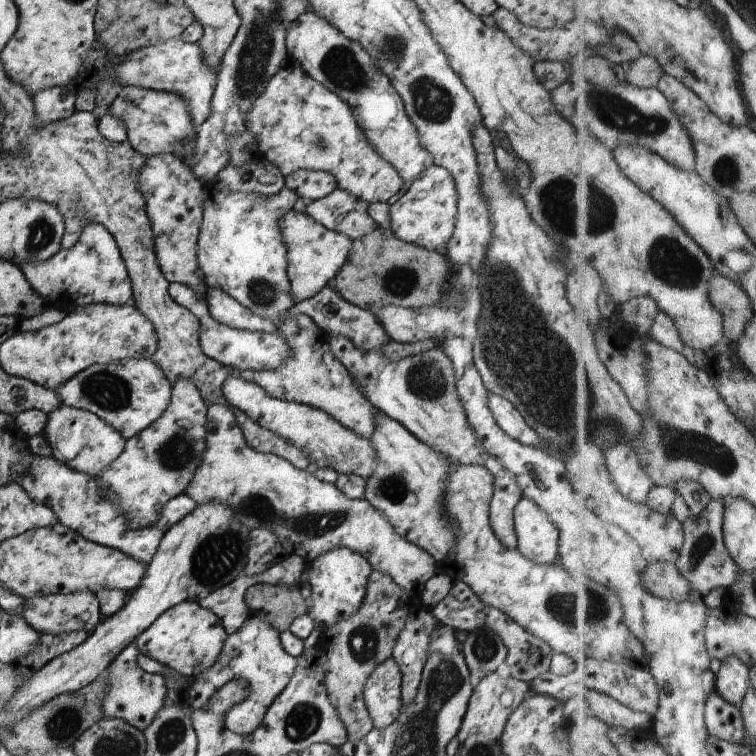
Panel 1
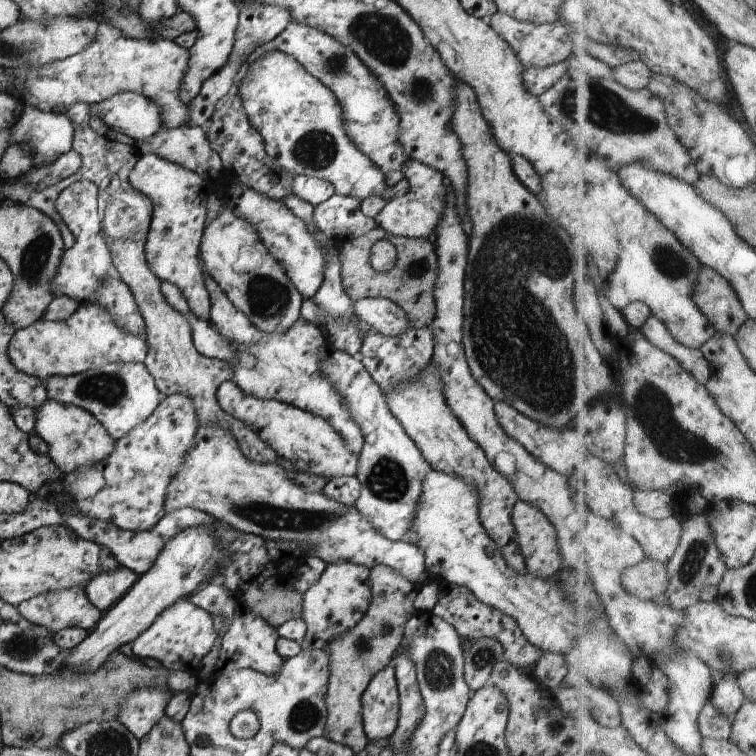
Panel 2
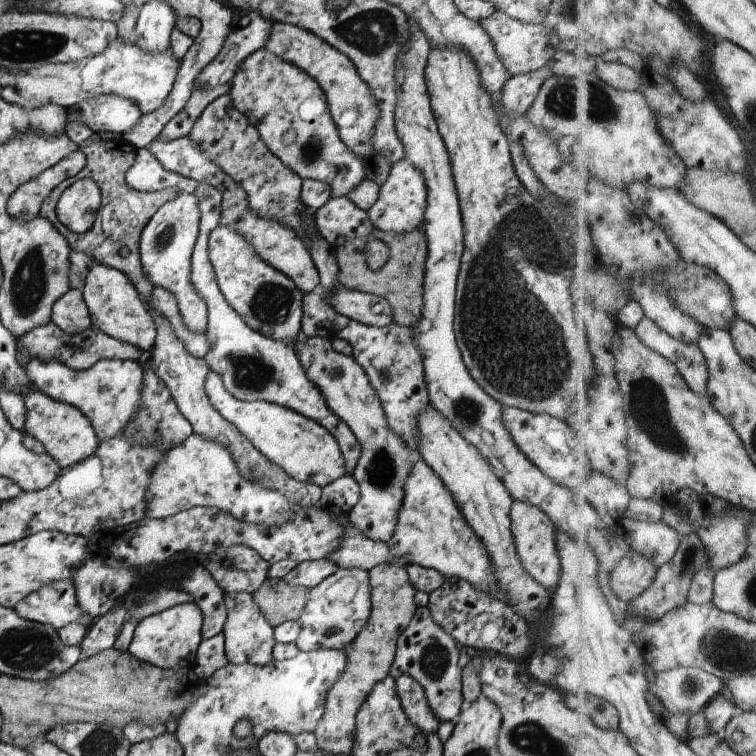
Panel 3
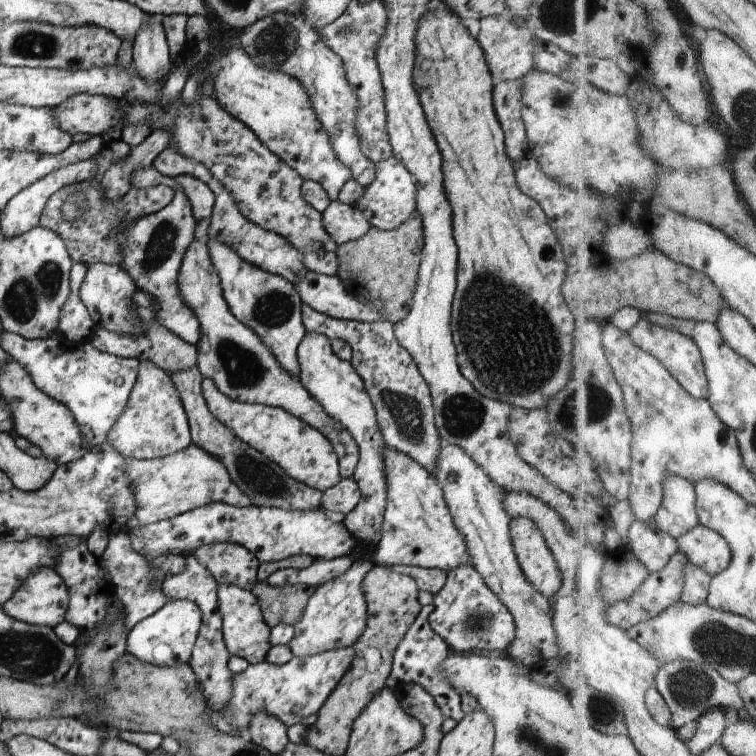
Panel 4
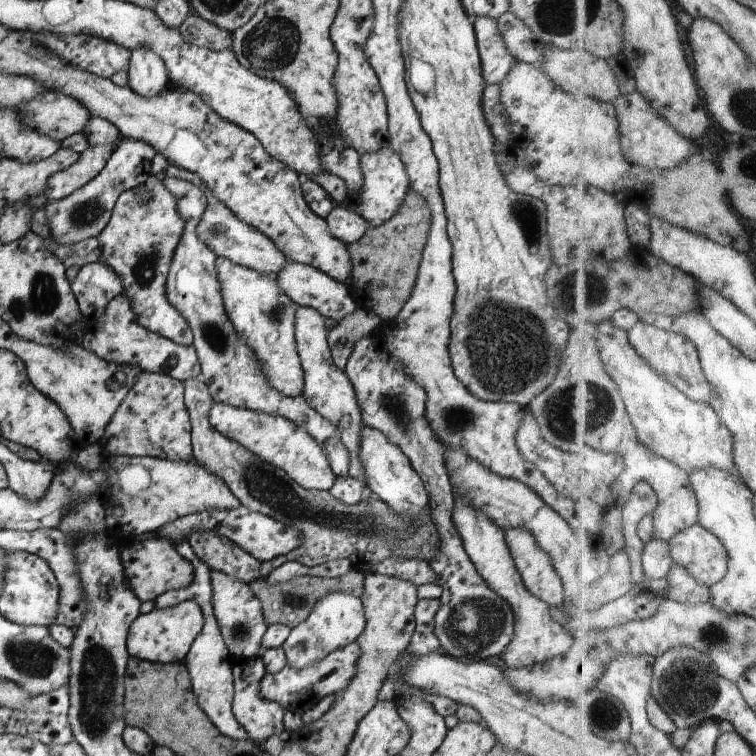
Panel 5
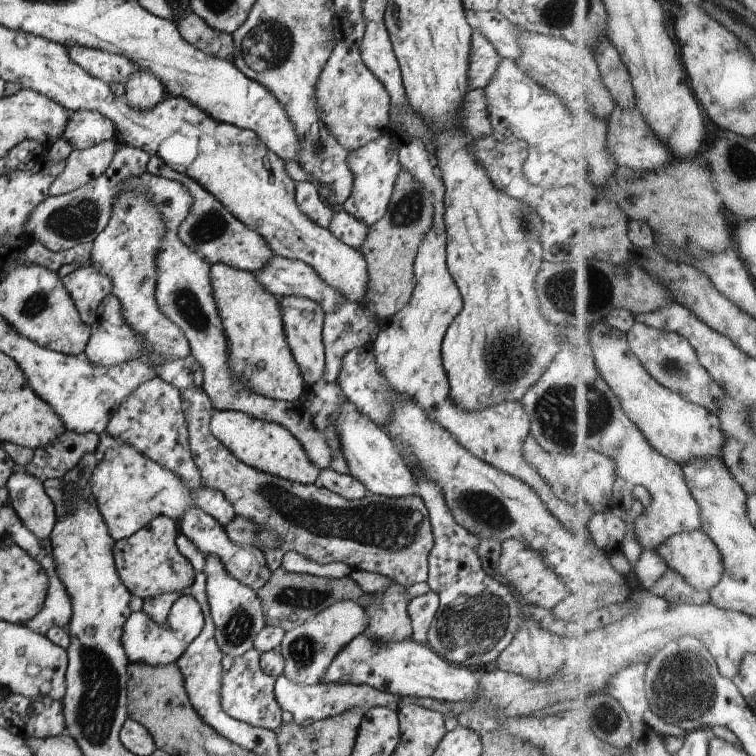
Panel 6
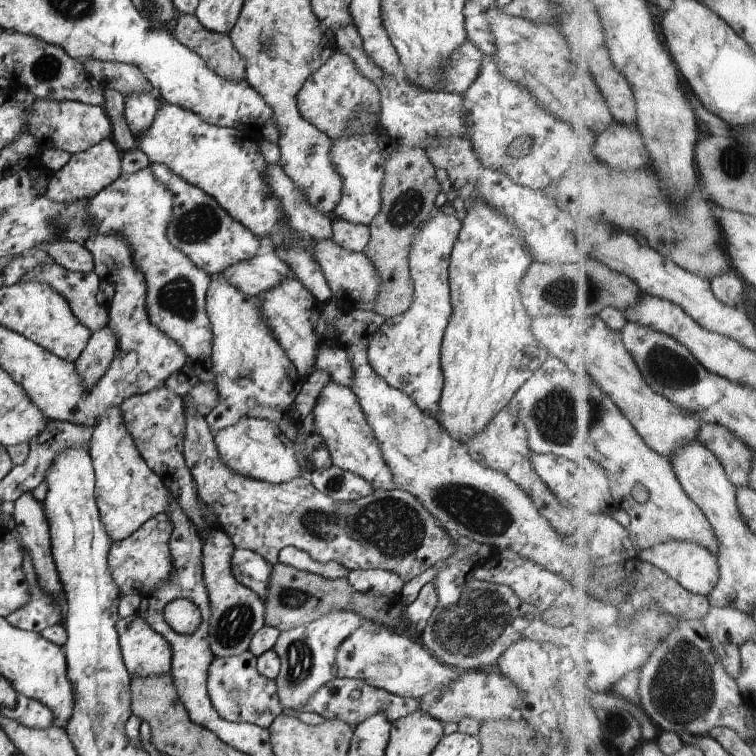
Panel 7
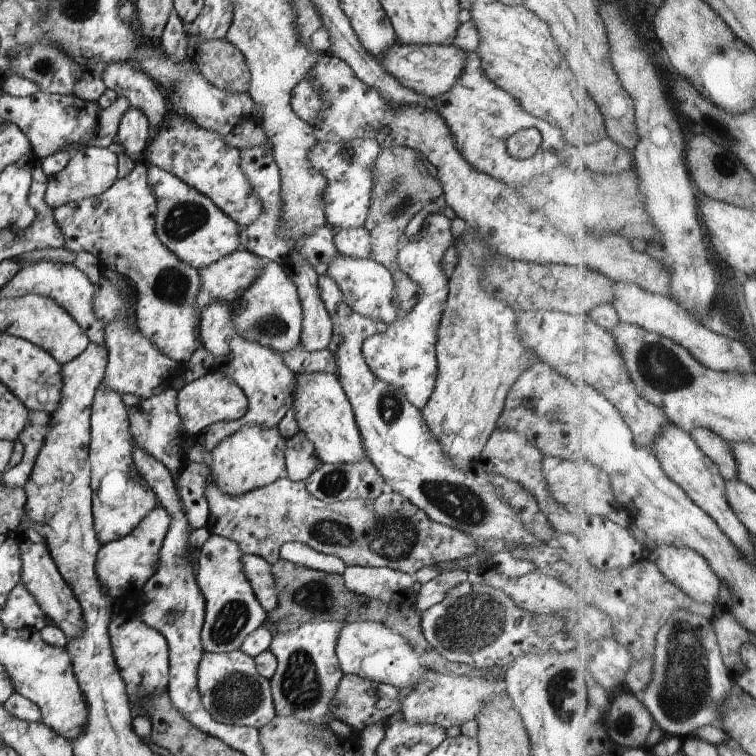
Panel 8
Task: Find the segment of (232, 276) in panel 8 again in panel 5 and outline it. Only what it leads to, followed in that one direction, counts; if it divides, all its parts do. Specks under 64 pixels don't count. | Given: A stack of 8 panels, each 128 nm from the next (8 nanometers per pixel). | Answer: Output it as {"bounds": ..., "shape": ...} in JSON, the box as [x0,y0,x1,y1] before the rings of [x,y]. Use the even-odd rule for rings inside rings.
{"bounds":[276,261,357,321],"shape":[[[288,261],[286,266],[276,275],[276,282],[280,290],[299,306],[308,306],[318,310],[326,319],[340,321],[345,316],[354,314],[357,309],[357,302],[353,300],[348,288],[341,282],[336,282],[325,272],[304,263]]]}

